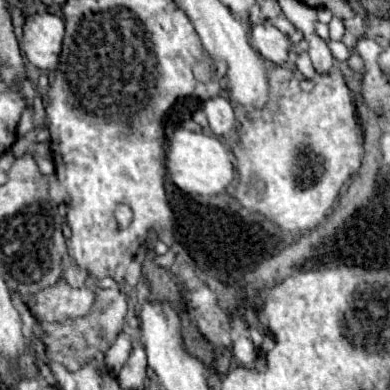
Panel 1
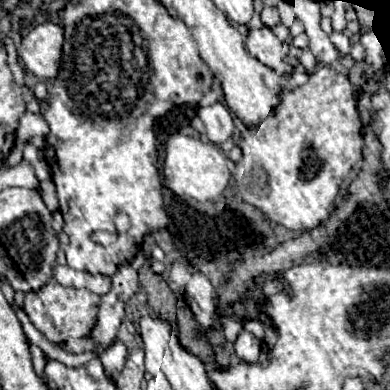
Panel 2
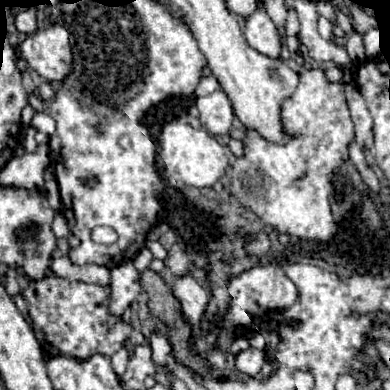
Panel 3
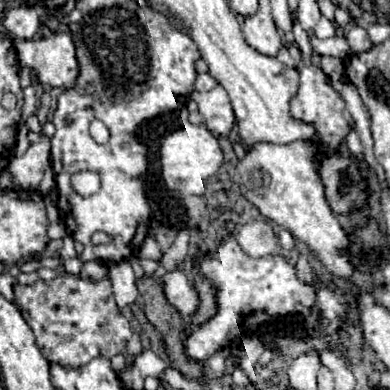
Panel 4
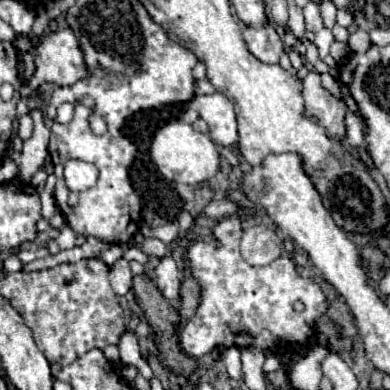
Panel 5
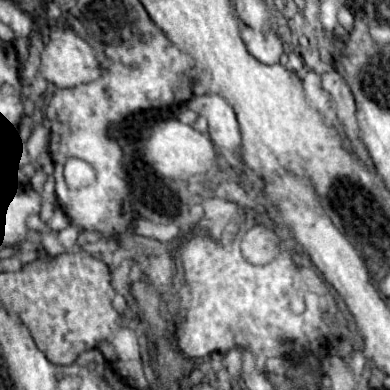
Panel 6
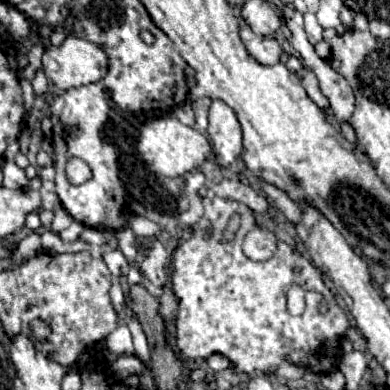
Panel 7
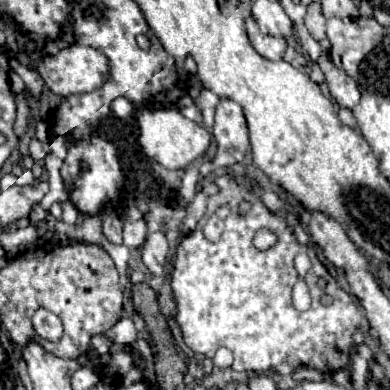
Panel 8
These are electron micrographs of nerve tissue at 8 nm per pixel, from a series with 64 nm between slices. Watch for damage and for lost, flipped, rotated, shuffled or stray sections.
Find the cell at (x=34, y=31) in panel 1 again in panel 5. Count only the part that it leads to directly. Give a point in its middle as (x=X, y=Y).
(x=58, y=59)

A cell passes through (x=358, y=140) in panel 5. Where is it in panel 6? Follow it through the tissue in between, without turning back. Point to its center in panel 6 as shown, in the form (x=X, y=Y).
(x=334, y=84)

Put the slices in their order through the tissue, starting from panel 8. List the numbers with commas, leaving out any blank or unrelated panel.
8, 7, 6, 5, 4, 3, 2, 1

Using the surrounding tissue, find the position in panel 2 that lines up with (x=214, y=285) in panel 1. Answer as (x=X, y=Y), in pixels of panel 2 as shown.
(x=216, y=279)

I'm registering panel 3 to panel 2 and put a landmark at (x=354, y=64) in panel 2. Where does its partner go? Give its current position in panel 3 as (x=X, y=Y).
(x=349, y=65)

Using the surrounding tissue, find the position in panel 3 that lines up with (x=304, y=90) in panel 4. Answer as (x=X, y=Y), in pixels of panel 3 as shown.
(x=304, y=92)

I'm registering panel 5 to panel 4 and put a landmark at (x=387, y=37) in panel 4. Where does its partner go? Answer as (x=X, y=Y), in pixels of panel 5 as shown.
(x=389, y=44)

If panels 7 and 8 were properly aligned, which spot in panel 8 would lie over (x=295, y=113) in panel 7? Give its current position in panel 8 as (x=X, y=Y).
(x=301, y=108)

